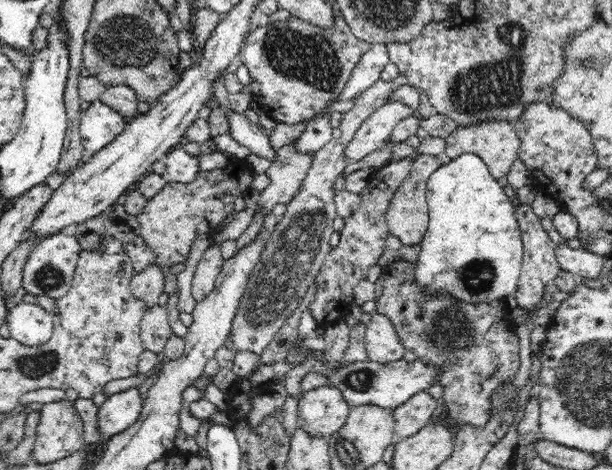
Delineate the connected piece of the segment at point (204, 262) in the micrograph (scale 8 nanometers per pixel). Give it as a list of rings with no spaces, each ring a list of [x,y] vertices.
[[[213,244],[202,255],[194,269],[191,292],[195,300],[201,302],[215,286],[215,279],[221,270],[224,259],[221,255],[221,246]]]

